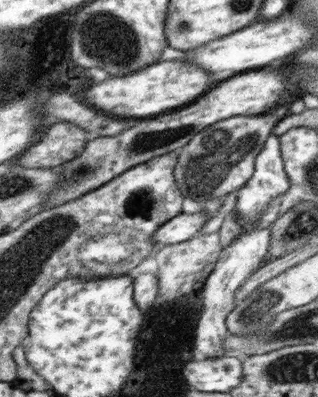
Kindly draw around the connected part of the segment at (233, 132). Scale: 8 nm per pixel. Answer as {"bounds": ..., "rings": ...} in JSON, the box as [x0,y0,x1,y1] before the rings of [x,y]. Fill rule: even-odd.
{"bounds":[174,113,278,205],"rings":[[[268,113],[259,116],[241,115],[215,122],[198,131],[185,146],[177,149],[178,161],[174,177],[180,191],[191,205],[221,197],[229,191],[242,189],[253,172],[253,157],[266,143],[271,127],[278,118]]]}

